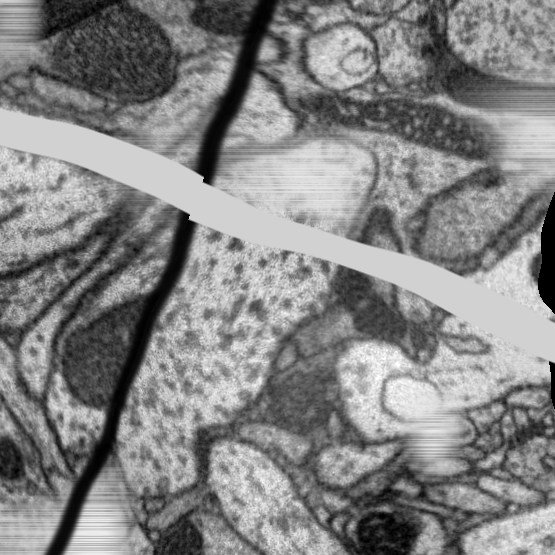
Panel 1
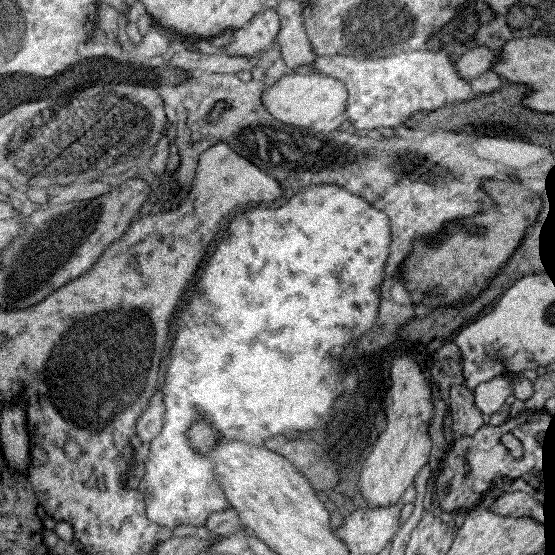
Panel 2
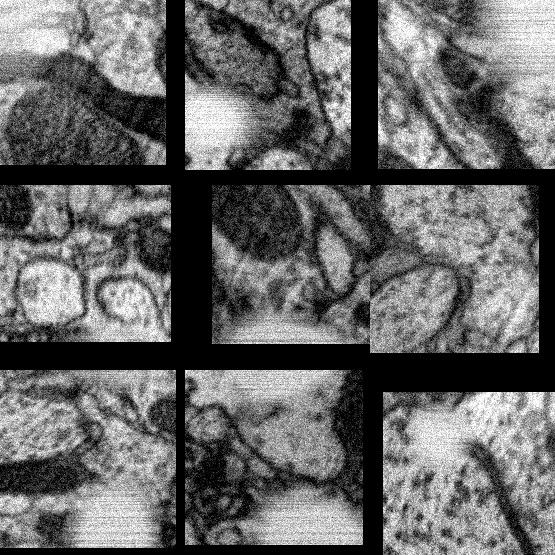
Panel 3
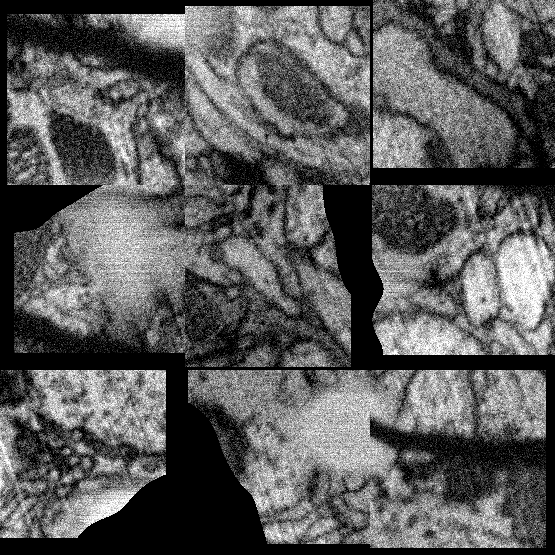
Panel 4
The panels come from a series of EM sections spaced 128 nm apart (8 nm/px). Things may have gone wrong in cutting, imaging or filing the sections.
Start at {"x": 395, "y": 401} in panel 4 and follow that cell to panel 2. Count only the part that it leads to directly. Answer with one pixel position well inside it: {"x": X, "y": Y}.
{"x": 308, "y": 458}

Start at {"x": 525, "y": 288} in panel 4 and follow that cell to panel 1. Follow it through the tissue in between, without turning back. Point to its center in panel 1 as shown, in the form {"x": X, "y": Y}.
{"x": 346, "y": 58}

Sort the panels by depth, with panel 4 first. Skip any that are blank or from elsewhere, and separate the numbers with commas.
4, 2, 3, 1

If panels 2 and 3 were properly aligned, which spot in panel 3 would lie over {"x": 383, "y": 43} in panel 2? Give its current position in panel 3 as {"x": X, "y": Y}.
{"x": 165, "y": 431}

